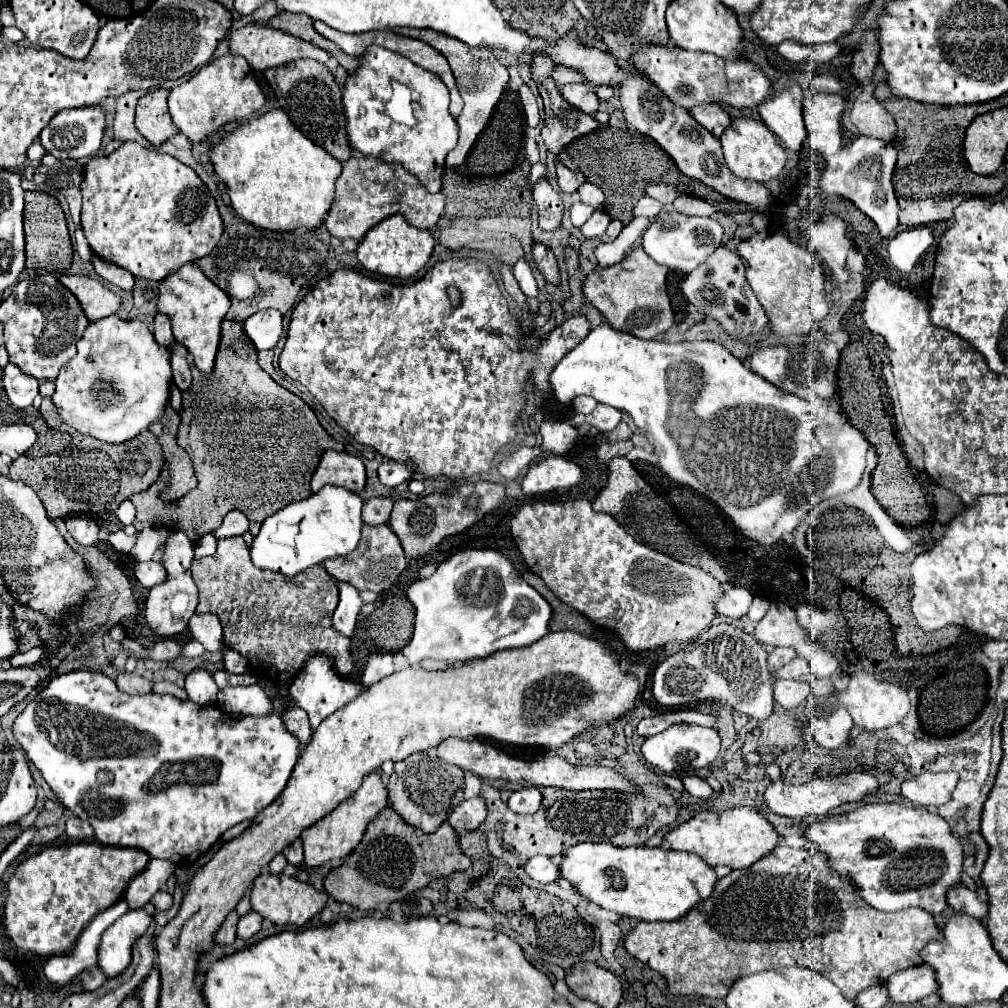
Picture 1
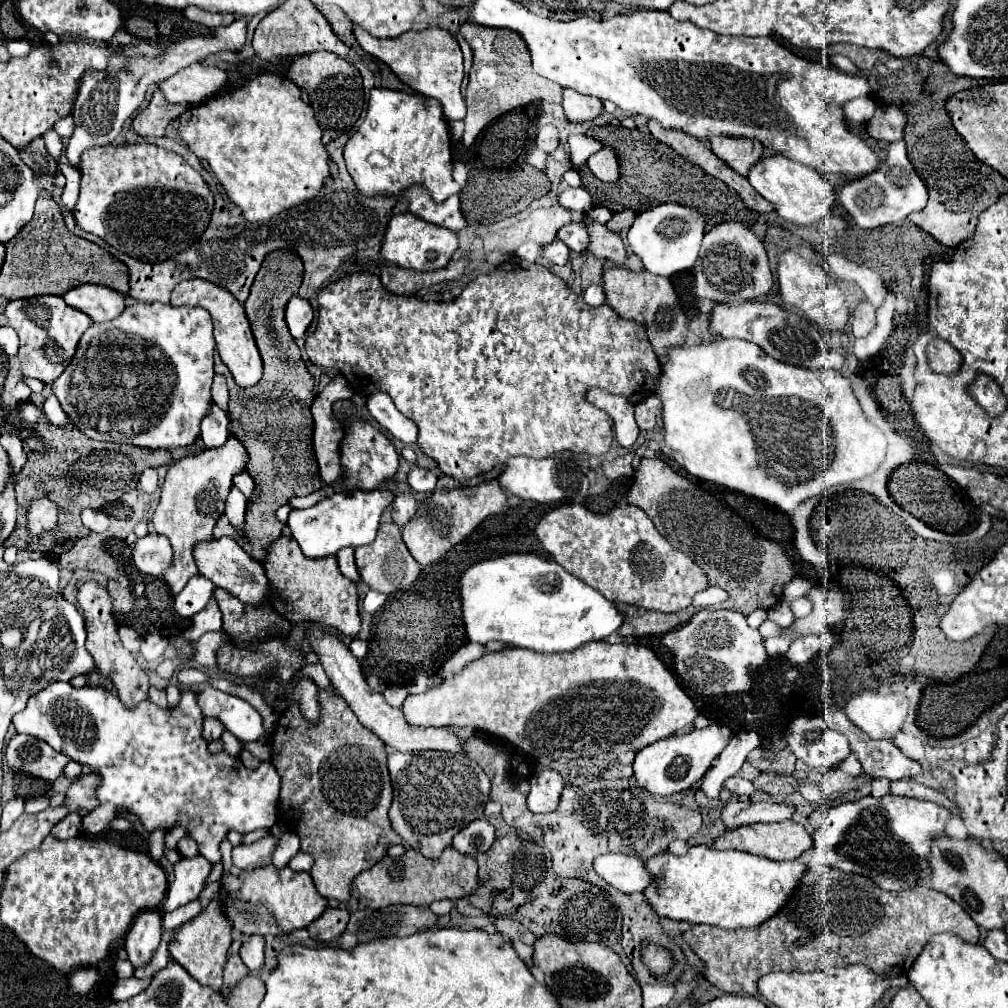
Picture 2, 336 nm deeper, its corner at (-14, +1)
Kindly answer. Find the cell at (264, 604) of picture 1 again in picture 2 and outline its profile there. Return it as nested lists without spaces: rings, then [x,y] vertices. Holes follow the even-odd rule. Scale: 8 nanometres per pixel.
[[[280,537],[280,543],[276,543],[276,547],[272,547],[272,551],[268,553],[268,563],[264,563],[264,569],[272,591],[276,593],[276,597],[264,605],[254,607],[238,601],[222,588],[214,589],[218,607],[222,611],[224,631],[228,631],[234,641],[246,645],[252,641],[262,641],[264,637],[270,635],[288,637],[296,621],[326,621],[326,625],[336,627],[344,635],[350,637],[358,635],[360,631],[358,585],[348,577],[340,575],[334,557],[324,557],[324,559],[304,557],[296,539]]]

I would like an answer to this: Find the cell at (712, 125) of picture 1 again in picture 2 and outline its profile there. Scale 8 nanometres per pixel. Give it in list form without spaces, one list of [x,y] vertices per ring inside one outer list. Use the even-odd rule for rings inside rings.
[[[716,137],[710,139],[710,149],[720,161],[724,161],[730,169],[734,169],[742,177],[748,177],[750,167],[758,163],[762,157],[762,145],[748,139]]]

